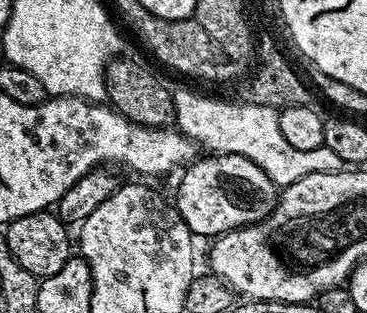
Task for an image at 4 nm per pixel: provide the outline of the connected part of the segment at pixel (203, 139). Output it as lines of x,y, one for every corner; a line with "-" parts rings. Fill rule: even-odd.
176,89
175,124
179,132
190,138
201,148
206,147
213,154
238,154
250,159
262,167
270,179
279,188
293,185
298,179
316,173
339,173
344,167
343,161
334,151
320,146
311,151
299,151
290,147
282,136
279,126
279,110
266,107
264,104
250,104
247,101
228,103
210,97
198,95
188,89

